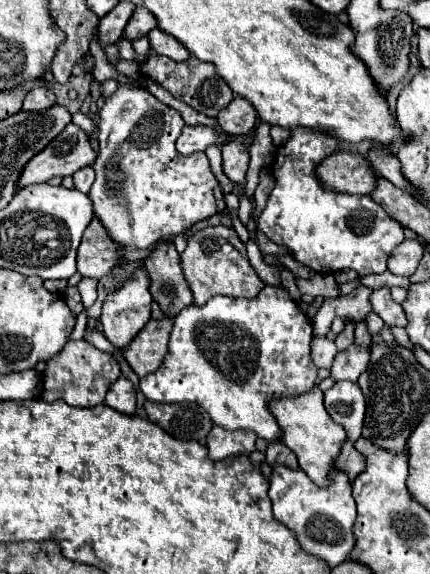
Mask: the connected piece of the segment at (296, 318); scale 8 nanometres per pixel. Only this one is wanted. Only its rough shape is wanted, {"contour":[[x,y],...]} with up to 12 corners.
{"contour":[[283,288],[175,316],[151,402],[277,442],[271,400],[317,384]]}

